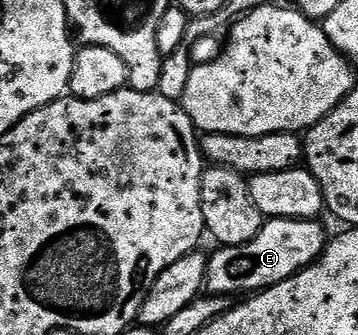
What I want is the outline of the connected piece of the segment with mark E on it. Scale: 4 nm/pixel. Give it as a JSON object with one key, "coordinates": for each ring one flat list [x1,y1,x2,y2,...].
{"coordinates":[[268,218,263,224,263,228,257,233,257,237,253,237,253,241,245,241,245,245,233,245,232,247,220,246,215,249,219,251,210,252,207,261,206,290,212,295,238,297,242,291,247,291,246,293,265,291,268,287,293,277,298,271,304,271,327,248,329,234,327,235,326,229,321,224,319,219]]}

